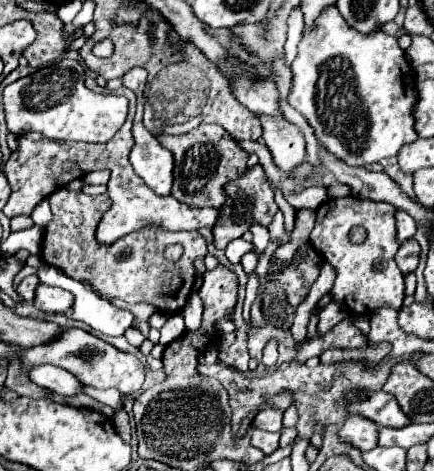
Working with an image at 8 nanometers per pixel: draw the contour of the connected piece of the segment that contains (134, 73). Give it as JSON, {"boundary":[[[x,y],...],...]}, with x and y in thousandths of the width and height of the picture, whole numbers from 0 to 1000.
{"boundary":[[[304,146],[281,163],[281,172],[290,176],[290,185],[304,189],[304,176],[336,176],[336,151],[332,146]]]}

